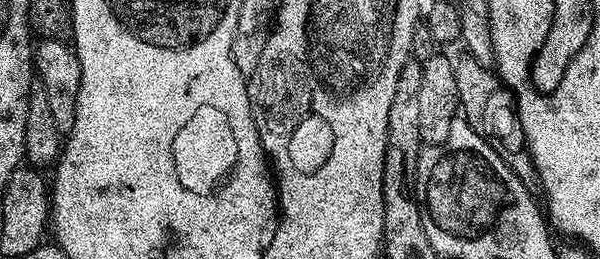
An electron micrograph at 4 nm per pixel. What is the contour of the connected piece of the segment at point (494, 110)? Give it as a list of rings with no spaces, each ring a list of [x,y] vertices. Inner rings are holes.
[[[461,55],[453,61],[453,70],[455,71],[455,83],[459,86],[459,95],[461,96],[460,112],[464,120],[469,122],[469,126],[479,134],[515,171],[515,175],[525,185],[530,187],[538,184],[537,172],[533,166],[533,160],[529,158],[529,151],[525,144],[523,127],[517,124],[516,106],[509,104],[507,106],[493,106],[491,101],[497,93],[499,86],[499,77],[493,69],[485,69],[483,63],[479,63],[475,58],[468,55]]]

